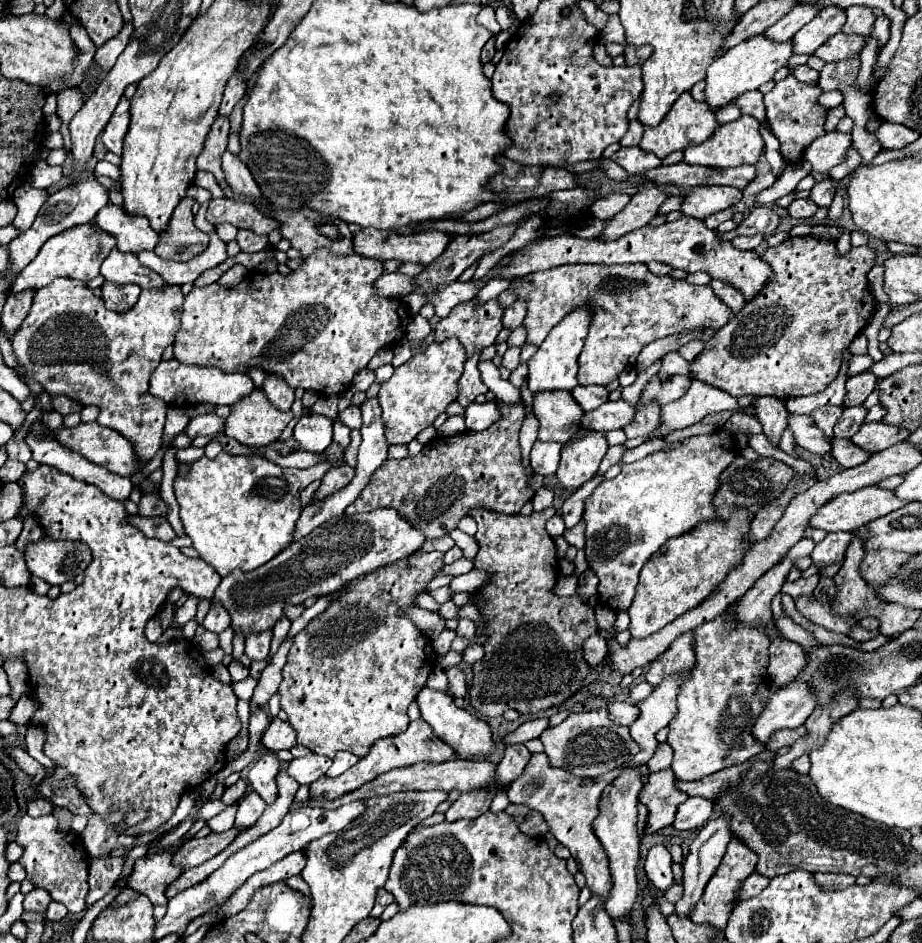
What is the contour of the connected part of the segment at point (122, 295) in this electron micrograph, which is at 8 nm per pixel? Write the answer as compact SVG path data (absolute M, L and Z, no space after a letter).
M104 281L100 289L102 289L104 305L110 311L118 311L118 313L126 313L128 309L132 309L134 303L138 301L138 295L140 295L138 285L126 285L126 283Z

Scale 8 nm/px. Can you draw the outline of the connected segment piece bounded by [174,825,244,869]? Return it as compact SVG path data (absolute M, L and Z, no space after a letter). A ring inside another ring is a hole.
M234 825L232 829L228 829L224 833L210 833L204 839L196 839L196 837L188 839L182 845L180 853L174 857L174 865L180 865L184 869L192 869L196 865L202 865L204 861L216 857L216 853L224 851L240 835L240 831L244 831L244 829Z

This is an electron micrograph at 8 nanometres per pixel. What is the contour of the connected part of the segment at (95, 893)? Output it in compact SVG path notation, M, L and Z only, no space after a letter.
M104 857L102 861L90 863L90 875L88 875L90 895L86 901L86 909L90 909L96 901L100 901L110 891L110 887L114 885L114 881L122 871L122 865L124 865L124 857L116 857L116 859Z

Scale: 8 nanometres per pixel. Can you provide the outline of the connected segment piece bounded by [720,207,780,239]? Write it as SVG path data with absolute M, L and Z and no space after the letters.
M754 207L750 211L750 215L734 231L722 233L720 239L733 239L736 235L755 235L758 233L768 237L776 231L778 221L780 219L772 207Z

